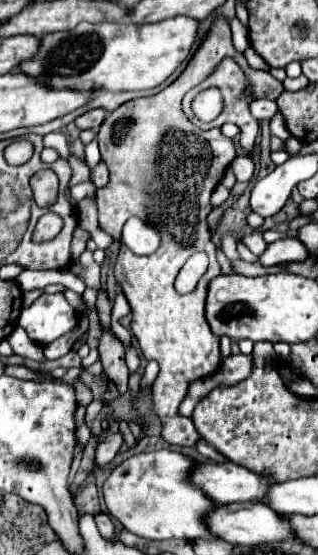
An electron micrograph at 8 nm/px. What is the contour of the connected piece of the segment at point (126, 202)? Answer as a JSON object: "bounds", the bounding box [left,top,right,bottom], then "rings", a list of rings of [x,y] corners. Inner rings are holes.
{"bounds":[95,16,283,446],"rings":[[[219,16],[189,60],[187,68],[171,86],[155,96],[125,102],[117,110],[109,112],[97,134],[101,158],[107,162],[111,172],[109,184],[99,188],[95,198],[99,228],[119,240],[127,218],[139,216],[161,236],[161,246],[151,256],[135,256],[129,248],[121,246],[115,262],[115,278],[129,300],[133,312],[131,330],[139,340],[143,356],[147,360],[157,360],[159,364],[159,376],[153,384],[153,412],[163,424],[163,440],[175,446],[195,446],[201,440],[193,420],[179,414],[179,404],[185,400],[189,384],[211,376],[221,368],[219,338],[211,332],[203,312],[207,282],[221,274],[221,266],[215,258],[217,246],[209,238],[207,214],[211,212],[211,192],[235,158],[233,140],[225,138],[219,128],[203,132],[193,126],[181,110],[181,100],[193,86],[211,76],[211,72],[227,56],[235,58],[237,64],[241,62],[243,68],[251,72],[251,84],[255,84],[255,94],[259,98],[275,100],[283,92],[283,84],[269,72],[255,72],[247,66],[247,60],[231,42],[229,22]],[[195,252],[207,252],[207,274],[199,278],[193,292],[177,294],[173,288],[175,276]]]}

